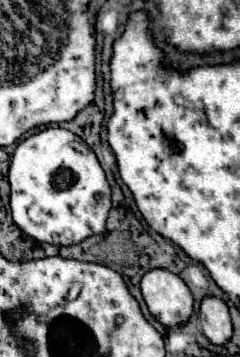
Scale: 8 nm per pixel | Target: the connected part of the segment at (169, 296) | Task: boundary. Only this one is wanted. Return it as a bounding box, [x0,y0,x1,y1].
[140,269,194,325]

